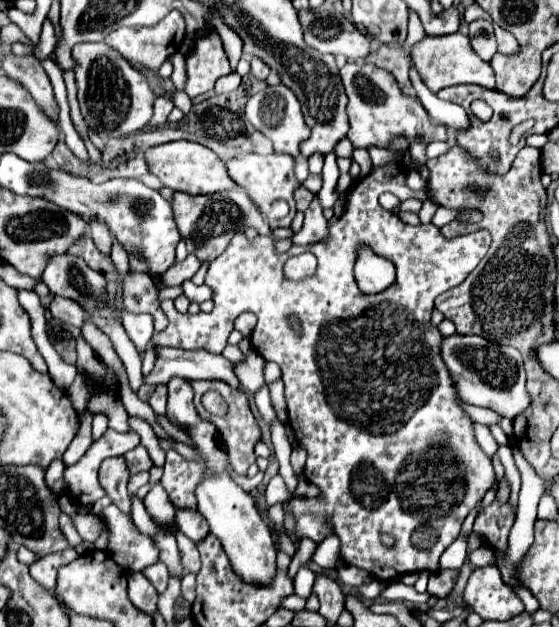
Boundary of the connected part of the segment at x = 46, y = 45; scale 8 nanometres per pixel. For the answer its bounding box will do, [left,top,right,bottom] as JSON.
[34,19,56,61]

